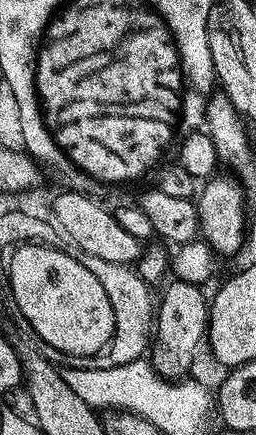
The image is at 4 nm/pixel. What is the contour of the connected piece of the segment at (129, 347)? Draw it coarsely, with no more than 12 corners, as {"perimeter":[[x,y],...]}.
{"perimeter":[[65,238],[111,298],[115,326],[96,356],[42,347],[62,369],[121,366],[142,359],[155,324],[155,296],[128,264],[87,254]]}

